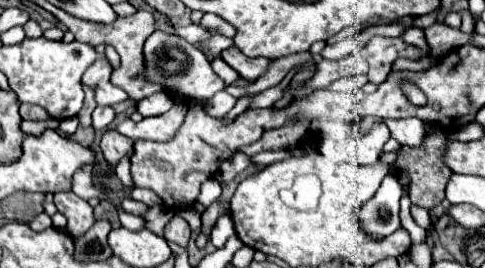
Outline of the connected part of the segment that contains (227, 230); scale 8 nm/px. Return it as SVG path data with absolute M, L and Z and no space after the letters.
M221 214L217 218L217 222L213 224L211 228L211 242L217 246L217 248L223 248L225 242L229 240L229 236L235 236L235 224L233 224L233 218L229 214Z

